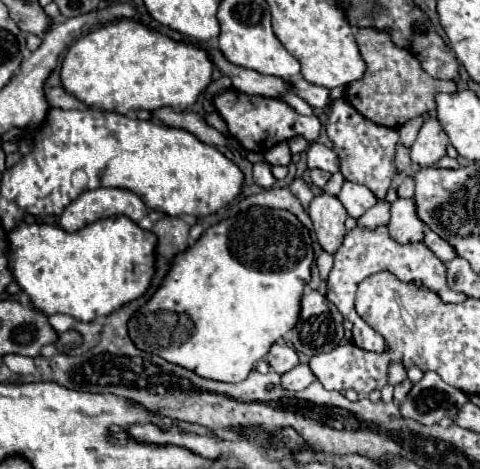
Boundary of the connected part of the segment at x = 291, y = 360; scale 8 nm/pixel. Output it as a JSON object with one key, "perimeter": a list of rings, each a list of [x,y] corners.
{"perimeter":[[[273,344],[269,354],[267,354],[267,362],[277,374],[285,374],[287,370],[291,370],[291,368],[295,368],[299,364],[299,356],[287,344],[283,344],[283,346],[281,344]]]}

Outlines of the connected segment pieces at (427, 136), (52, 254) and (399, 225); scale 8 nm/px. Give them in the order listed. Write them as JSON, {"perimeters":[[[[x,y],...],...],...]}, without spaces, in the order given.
{"perimeters":[[[[427,118],[415,144],[411,146],[411,160],[417,162],[421,168],[437,164],[445,156],[445,148],[449,144],[447,134],[441,130],[435,118]]],[[[127,216],[101,218],[71,234],[51,224],[19,222],[9,230],[9,270],[43,314],[67,314],[91,322],[147,292],[155,246],[155,234],[141,230]]],[[[395,200],[391,204],[391,218],[387,222],[387,230],[397,244],[423,240],[423,222],[415,212],[413,200]]]]}

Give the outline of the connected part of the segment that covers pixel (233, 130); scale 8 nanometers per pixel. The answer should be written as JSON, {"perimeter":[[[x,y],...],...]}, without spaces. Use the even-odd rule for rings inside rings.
{"perimeter":[[[227,90],[223,94],[217,94],[213,98],[215,108],[223,116],[223,120],[229,126],[229,134],[237,138],[237,142],[249,150],[249,152],[259,152],[265,154],[271,146],[285,142],[293,136],[303,136],[307,142],[315,142],[321,130],[321,124],[317,116],[301,116],[297,114],[291,106],[277,98],[263,98],[263,96],[249,96],[237,90]]]}

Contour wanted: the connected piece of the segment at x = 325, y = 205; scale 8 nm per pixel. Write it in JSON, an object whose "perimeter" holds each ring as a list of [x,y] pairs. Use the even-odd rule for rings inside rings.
{"perimeter":[[[319,194],[313,198],[309,204],[309,218],[313,220],[313,228],[317,234],[317,242],[321,248],[329,254],[333,254],[345,236],[345,220],[347,220],[347,210],[343,204],[329,196],[329,194]]]}

